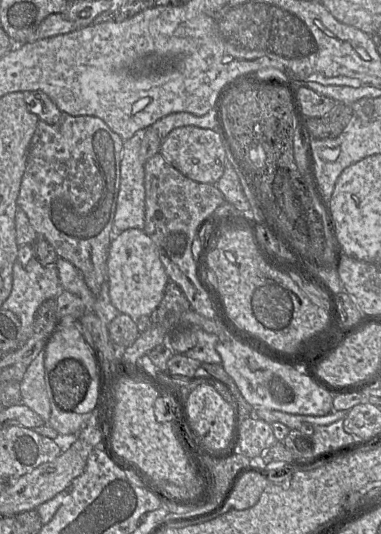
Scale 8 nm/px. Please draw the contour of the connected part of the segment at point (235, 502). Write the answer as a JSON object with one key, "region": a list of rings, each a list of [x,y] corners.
{"region":[[[249,472],[241,477],[226,504],[215,512],[215,518],[231,510],[245,510],[253,507],[263,491],[273,485],[267,476]]]}

